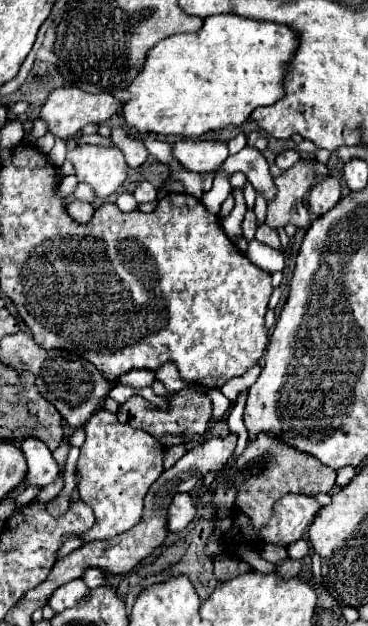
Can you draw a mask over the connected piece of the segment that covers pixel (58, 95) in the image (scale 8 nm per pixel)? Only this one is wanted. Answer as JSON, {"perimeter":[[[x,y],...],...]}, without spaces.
{"perimeter":[[[72,85],[72,87],[60,87],[50,93],[48,101],[40,109],[40,119],[44,119],[48,123],[50,133],[54,133],[56,137],[68,139],[68,137],[74,137],[88,123],[96,123],[96,125],[104,123],[118,111],[118,107],[120,107],[120,101],[110,93],[94,95],[94,93],[86,93]]]}

